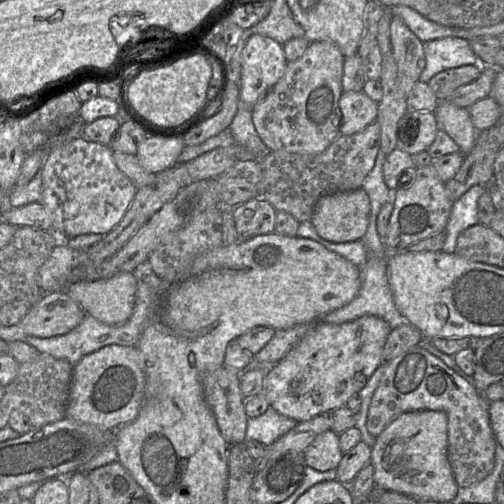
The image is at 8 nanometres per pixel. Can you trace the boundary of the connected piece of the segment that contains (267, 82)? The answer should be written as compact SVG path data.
M253 34L241 58L240 101L250 109L284 75L287 60L283 45L274 39Z

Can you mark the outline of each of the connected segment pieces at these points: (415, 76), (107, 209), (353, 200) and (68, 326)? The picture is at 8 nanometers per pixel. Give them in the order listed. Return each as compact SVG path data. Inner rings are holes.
M396 16L390 24L390 41L398 67L399 89L408 99L426 66L424 43Z
M76 138L62 147L47 149L46 159L42 165L42 182L41 202L52 218L53 232L60 239L69 239L82 234L106 235L122 220L137 189L117 167L113 150L109 145L86 141L82 138Z
M361 187L352 191L335 192L322 196L315 203L310 222L319 236L333 243L362 240L367 232L371 204L367 192Z
M66 291L46 293L18 324L27 335L50 338L75 329L85 312Z

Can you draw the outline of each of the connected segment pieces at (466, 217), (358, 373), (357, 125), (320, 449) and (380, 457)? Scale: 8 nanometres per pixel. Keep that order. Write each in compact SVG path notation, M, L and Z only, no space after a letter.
M474 185L454 201L450 219L445 229L443 252L455 253L459 234L465 229L480 223L478 201L486 191L489 191L489 185Z
M363 316L342 324L317 324L279 363L267 370L262 394L267 398L270 408L298 423L330 414L346 406L352 396L358 395L383 363L383 347L391 330L386 321L376 316Z
M363 91L343 92L339 100L341 112L340 135L352 135L364 130L376 121L378 103Z
M332 430L321 433L308 446L304 455L307 467L321 472L337 469L343 458L339 435Z
M410 411L392 421L376 438L371 462L374 483L380 490L400 493L419 501L455 503L457 485L447 456L448 417L445 412Z

